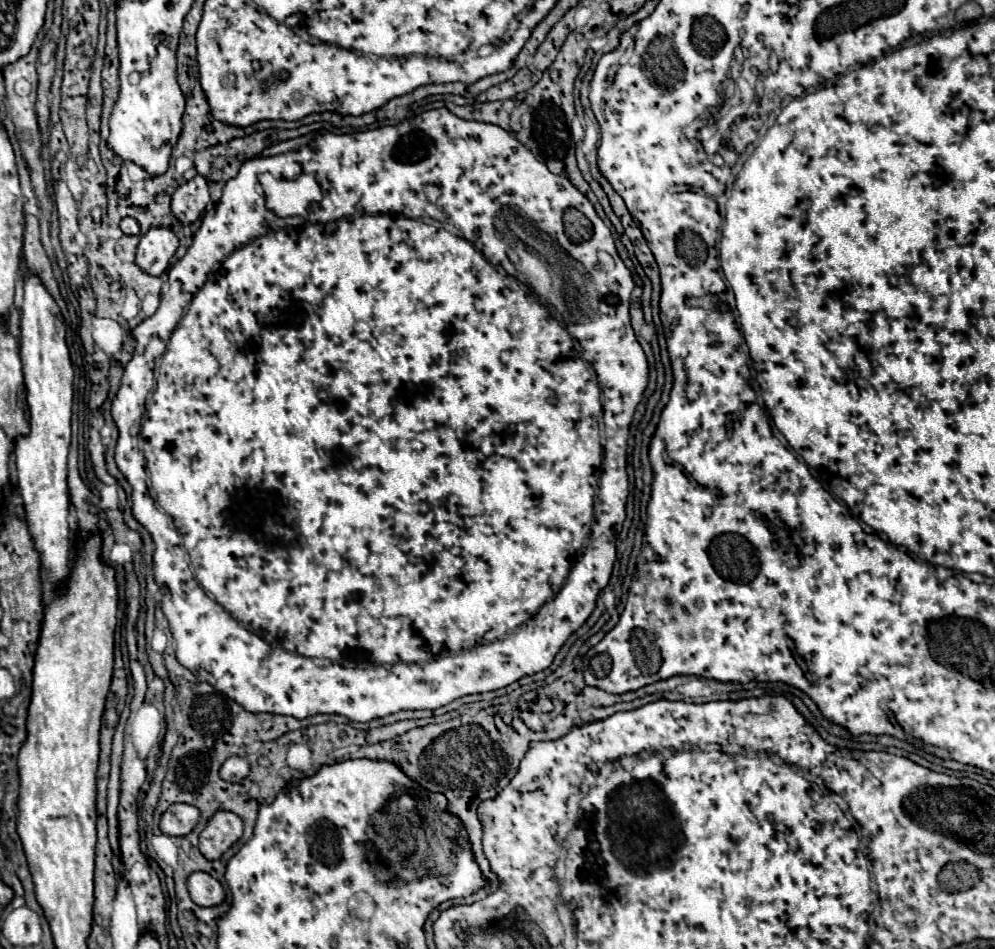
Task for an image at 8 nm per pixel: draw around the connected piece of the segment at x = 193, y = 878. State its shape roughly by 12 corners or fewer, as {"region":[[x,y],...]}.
{"region":[[207,872],[187,880],[191,900],[215,906],[225,898],[221,884]]}

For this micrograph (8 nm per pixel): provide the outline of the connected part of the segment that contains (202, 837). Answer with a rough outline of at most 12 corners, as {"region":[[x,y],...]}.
{"region":[[217,810],[199,834],[199,850],[217,860],[243,834],[237,814]]}

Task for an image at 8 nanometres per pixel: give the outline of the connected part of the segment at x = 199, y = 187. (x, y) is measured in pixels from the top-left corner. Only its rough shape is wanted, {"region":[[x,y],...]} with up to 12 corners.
{"region":[[195,176],[171,196],[171,212],[193,224],[209,204],[203,176]]}

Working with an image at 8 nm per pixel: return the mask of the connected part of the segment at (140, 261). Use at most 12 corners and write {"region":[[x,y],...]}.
{"region":[[151,228],[137,246],[135,264],[161,276],[179,240]]}

